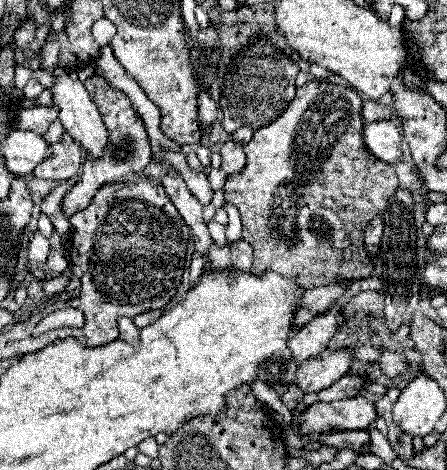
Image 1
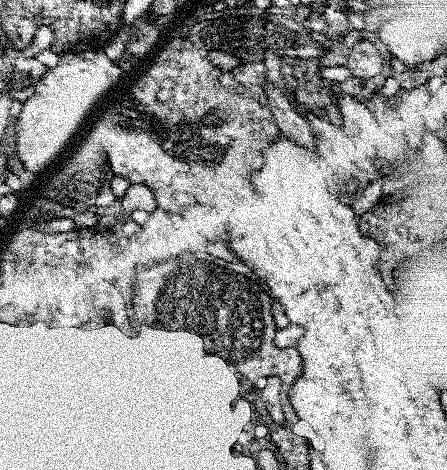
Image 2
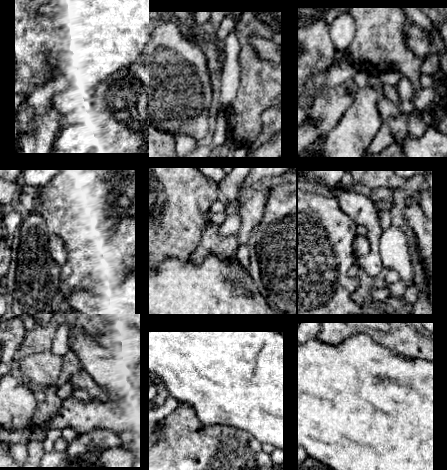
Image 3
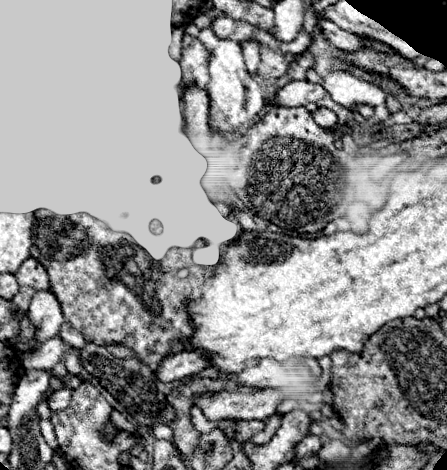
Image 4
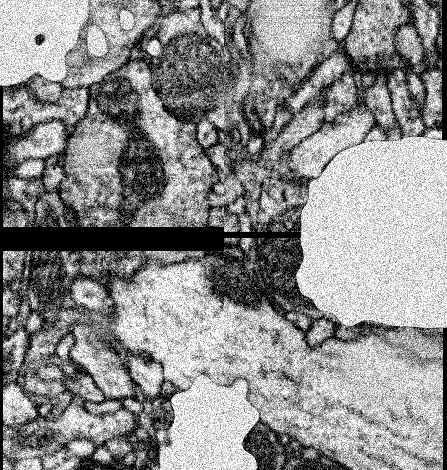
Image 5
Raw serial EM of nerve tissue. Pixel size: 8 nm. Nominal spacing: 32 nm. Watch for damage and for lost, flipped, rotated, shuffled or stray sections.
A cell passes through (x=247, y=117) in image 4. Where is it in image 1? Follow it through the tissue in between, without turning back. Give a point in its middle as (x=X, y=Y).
(x=79, y=118)

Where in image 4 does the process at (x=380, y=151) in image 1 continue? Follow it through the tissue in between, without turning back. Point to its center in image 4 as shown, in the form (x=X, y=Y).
(x=45, y=311)

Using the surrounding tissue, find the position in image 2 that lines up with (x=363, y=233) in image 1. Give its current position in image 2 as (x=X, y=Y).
(x=224, y=73)

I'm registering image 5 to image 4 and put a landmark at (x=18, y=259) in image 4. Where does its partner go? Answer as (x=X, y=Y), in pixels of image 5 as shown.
(x=77, y=83)

